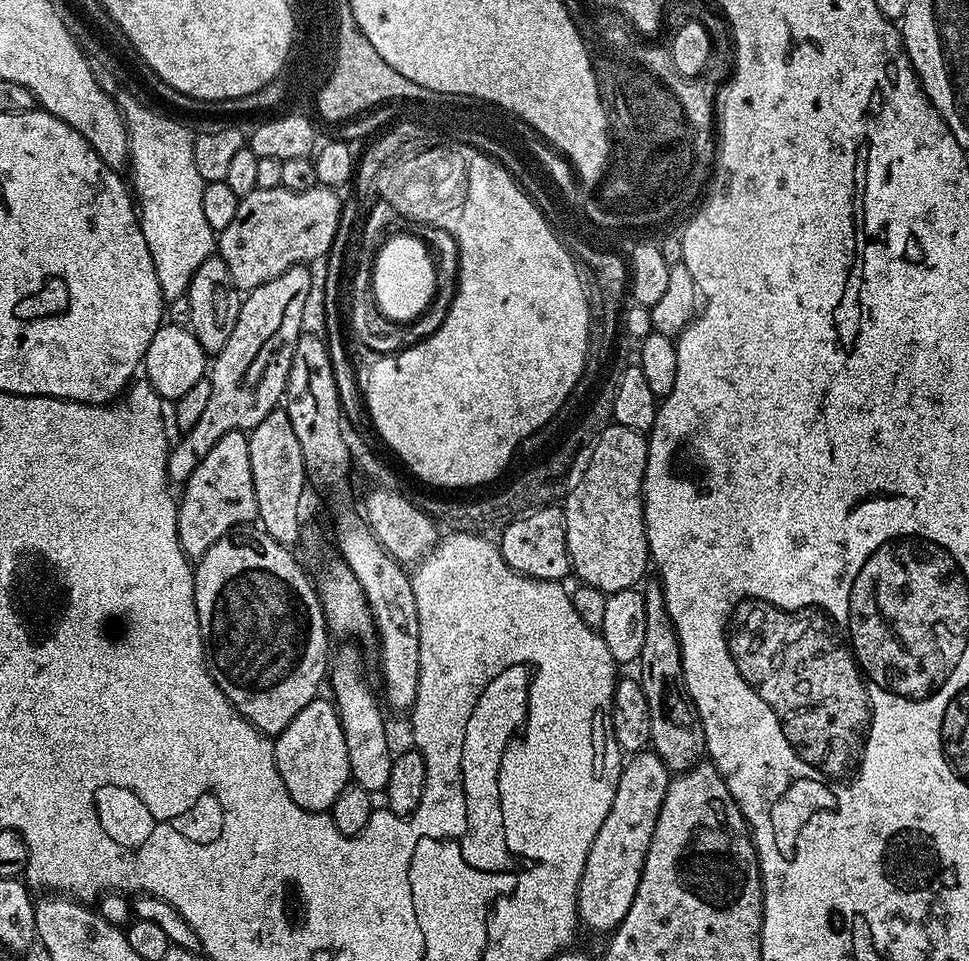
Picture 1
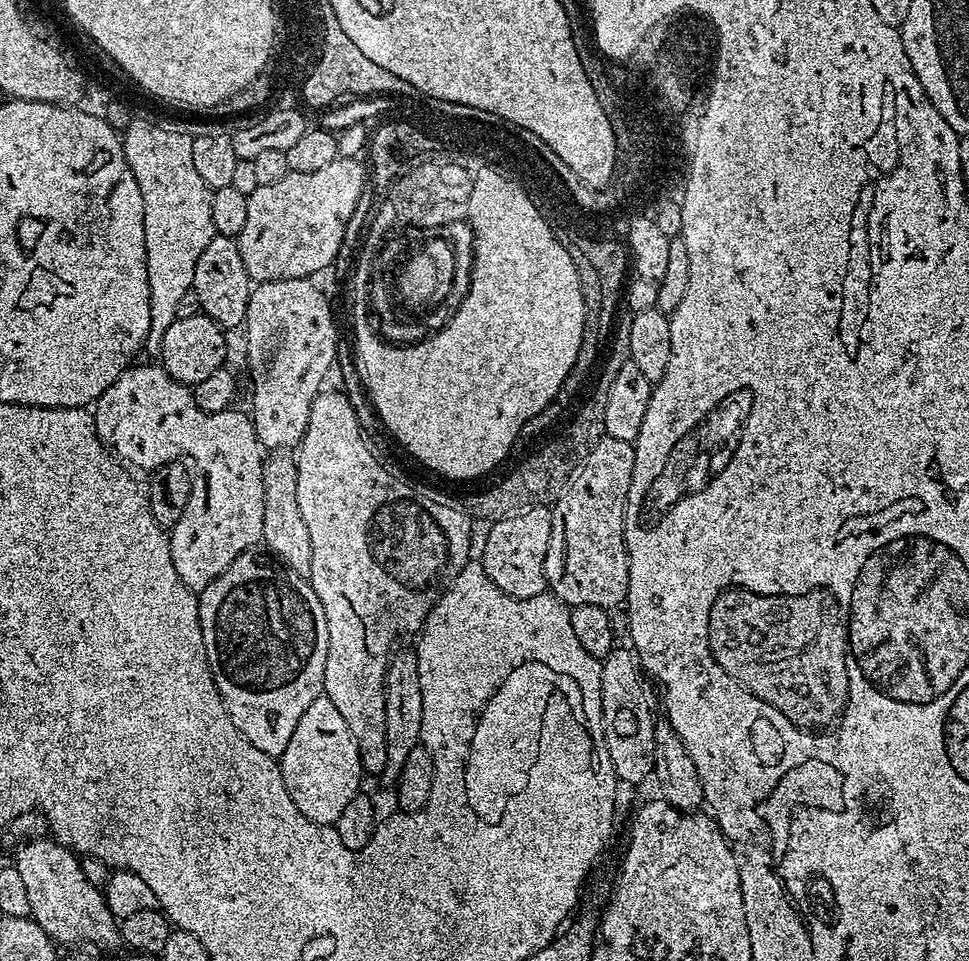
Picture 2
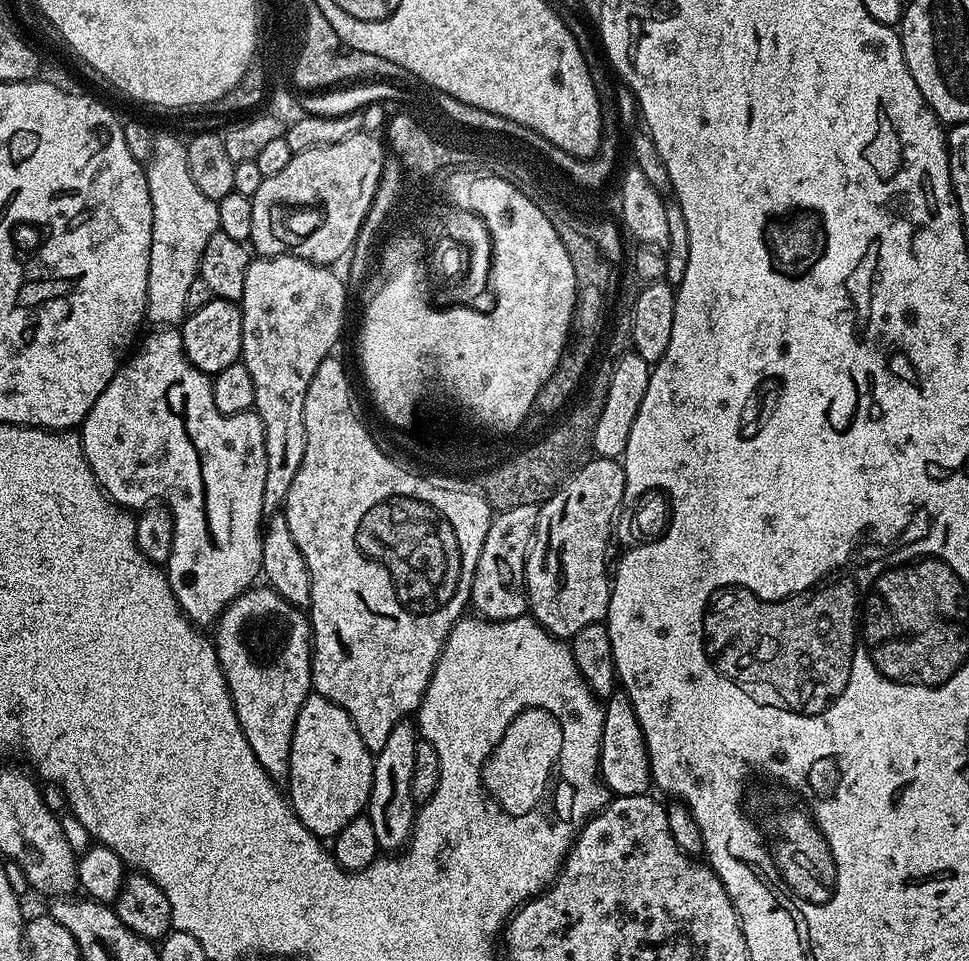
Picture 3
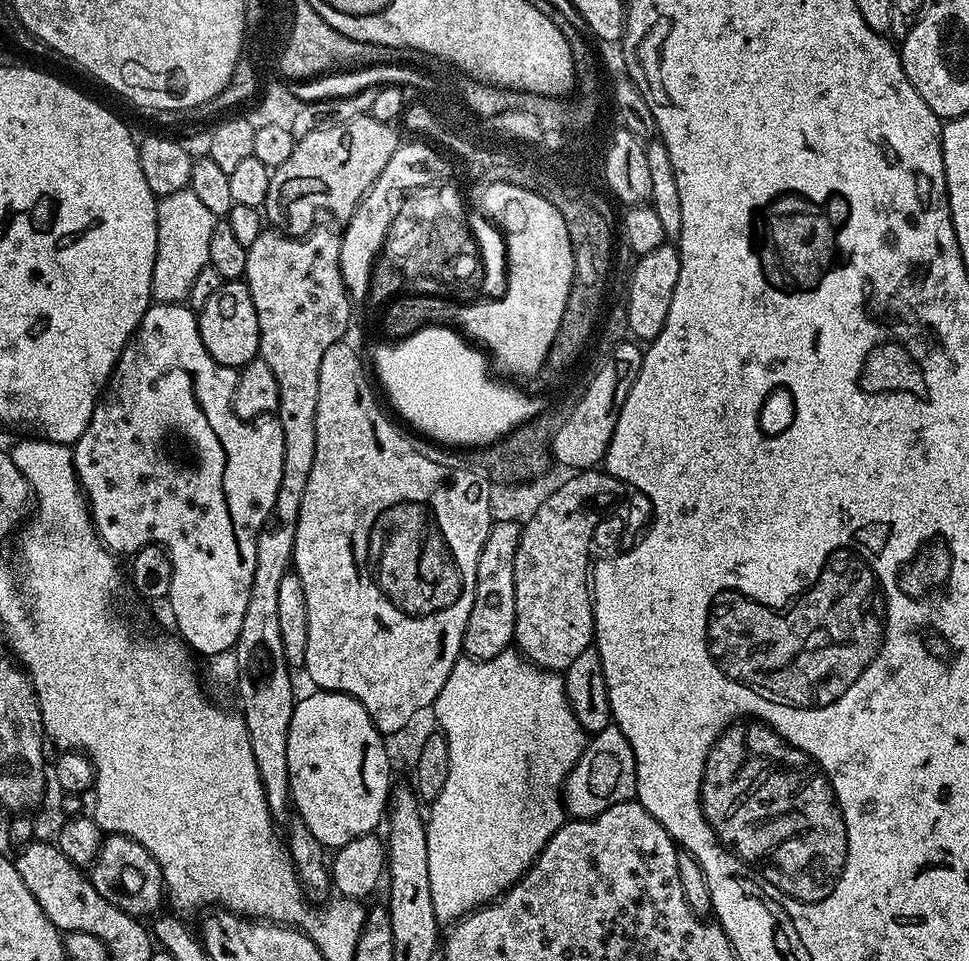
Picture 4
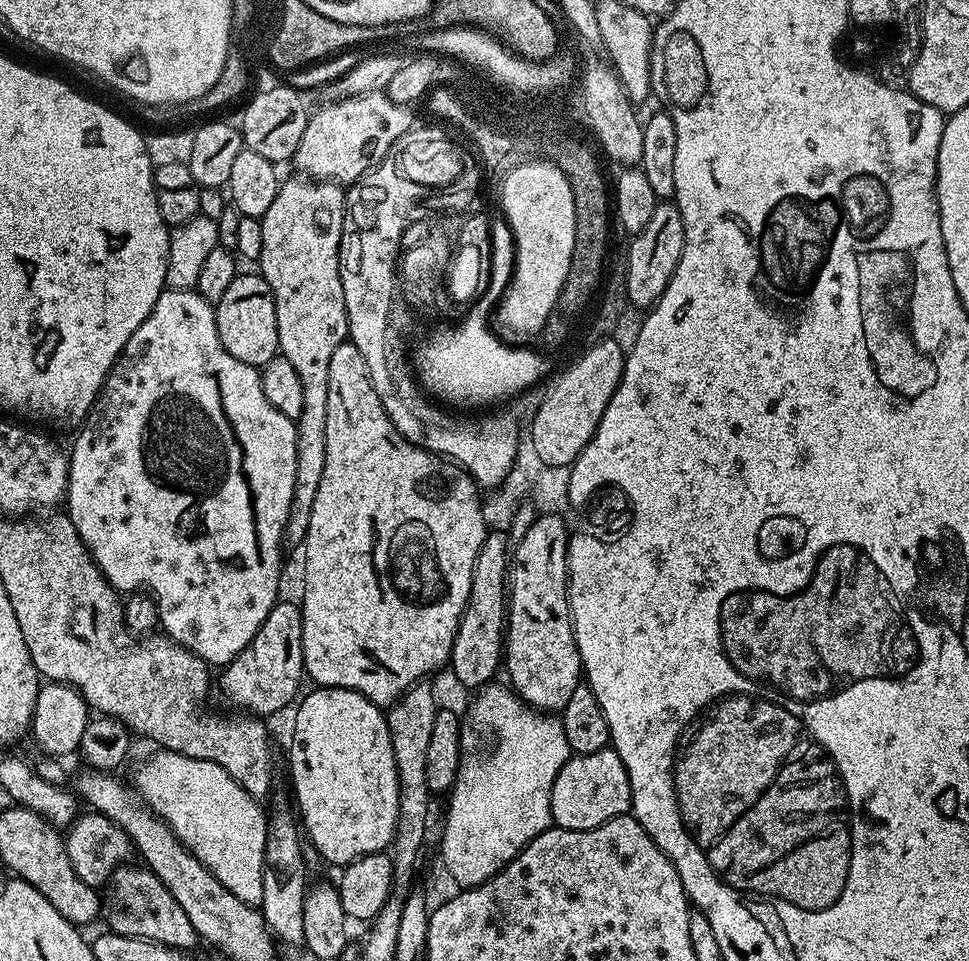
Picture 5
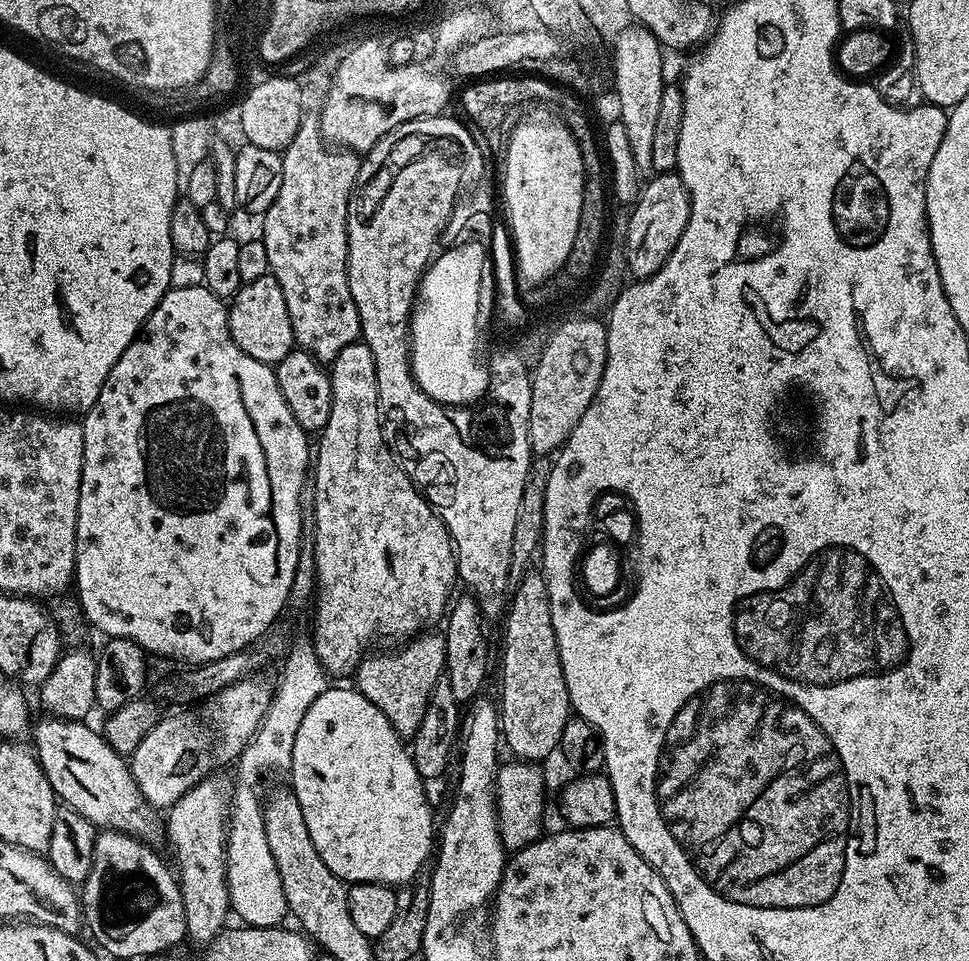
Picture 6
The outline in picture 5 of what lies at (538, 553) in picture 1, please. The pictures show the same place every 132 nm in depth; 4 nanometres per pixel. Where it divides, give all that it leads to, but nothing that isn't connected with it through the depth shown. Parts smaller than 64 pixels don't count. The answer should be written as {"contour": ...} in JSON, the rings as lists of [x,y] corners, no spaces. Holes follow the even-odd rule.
{"contour":[[[489,531],[478,550],[478,558],[474,562],[472,581],[470,582],[470,598],[468,607],[464,609],[460,625],[454,638],[450,669],[452,676],[464,688],[479,690],[497,679],[496,671],[501,671],[504,655],[504,637],[506,635],[506,605],[508,603],[508,570],[510,567],[510,541],[503,531]]]}

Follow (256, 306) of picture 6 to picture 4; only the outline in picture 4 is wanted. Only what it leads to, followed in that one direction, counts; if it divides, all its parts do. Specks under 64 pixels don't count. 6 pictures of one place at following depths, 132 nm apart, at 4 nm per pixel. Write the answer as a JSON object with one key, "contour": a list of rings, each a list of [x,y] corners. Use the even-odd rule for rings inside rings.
{"contour":[[[243,279],[221,283],[220,289],[206,301],[206,306],[198,309],[196,321],[202,346],[206,346],[214,362],[239,370],[259,357],[258,310],[254,310],[254,298],[250,298],[250,290]]]}

